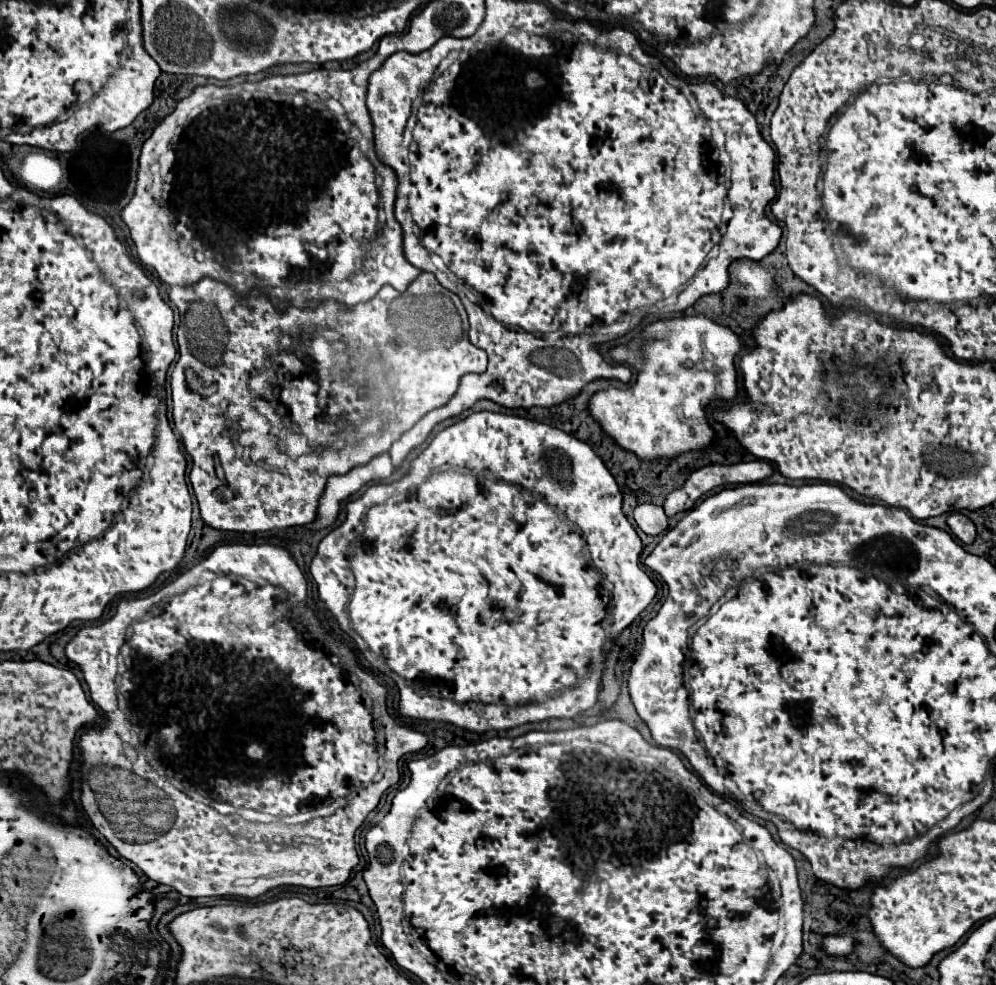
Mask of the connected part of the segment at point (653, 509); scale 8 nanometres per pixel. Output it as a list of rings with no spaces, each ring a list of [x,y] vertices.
[[[639,504],[633,512],[637,526],[645,532],[645,534],[663,534],[667,530],[667,516],[663,512],[661,506],[657,504]]]

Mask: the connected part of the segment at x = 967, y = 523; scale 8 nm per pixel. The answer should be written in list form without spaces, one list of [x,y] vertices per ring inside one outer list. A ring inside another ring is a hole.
[[[951,512],[947,518],[947,524],[961,542],[969,544],[975,540],[975,524],[963,512]]]

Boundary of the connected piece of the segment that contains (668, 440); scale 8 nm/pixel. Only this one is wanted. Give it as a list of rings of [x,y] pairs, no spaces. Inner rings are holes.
[[[703,314],[655,320],[647,324],[643,332],[639,332],[629,344],[621,344],[609,350],[609,356],[615,362],[631,364],[637,370],[635,384],[627,388],[609,386],[605,390],[597,390],[589,400],[589,412],[609,438],[613,438],[623,450],[633,452],[639,460],[645,462],[673,460],[679,454],[703,450],[717,440],[717,432],[707,422],[707,406],[713,400],[737,398],[735,356],[743,350],[743,346],[745,344],[741,336]]]

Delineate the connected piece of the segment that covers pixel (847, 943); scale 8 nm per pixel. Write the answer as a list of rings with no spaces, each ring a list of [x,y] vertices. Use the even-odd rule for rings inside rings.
[[[827,934],[821,940],[821,948],[827,956],[847,956],[855,950],[855,938],[851,934]]]

